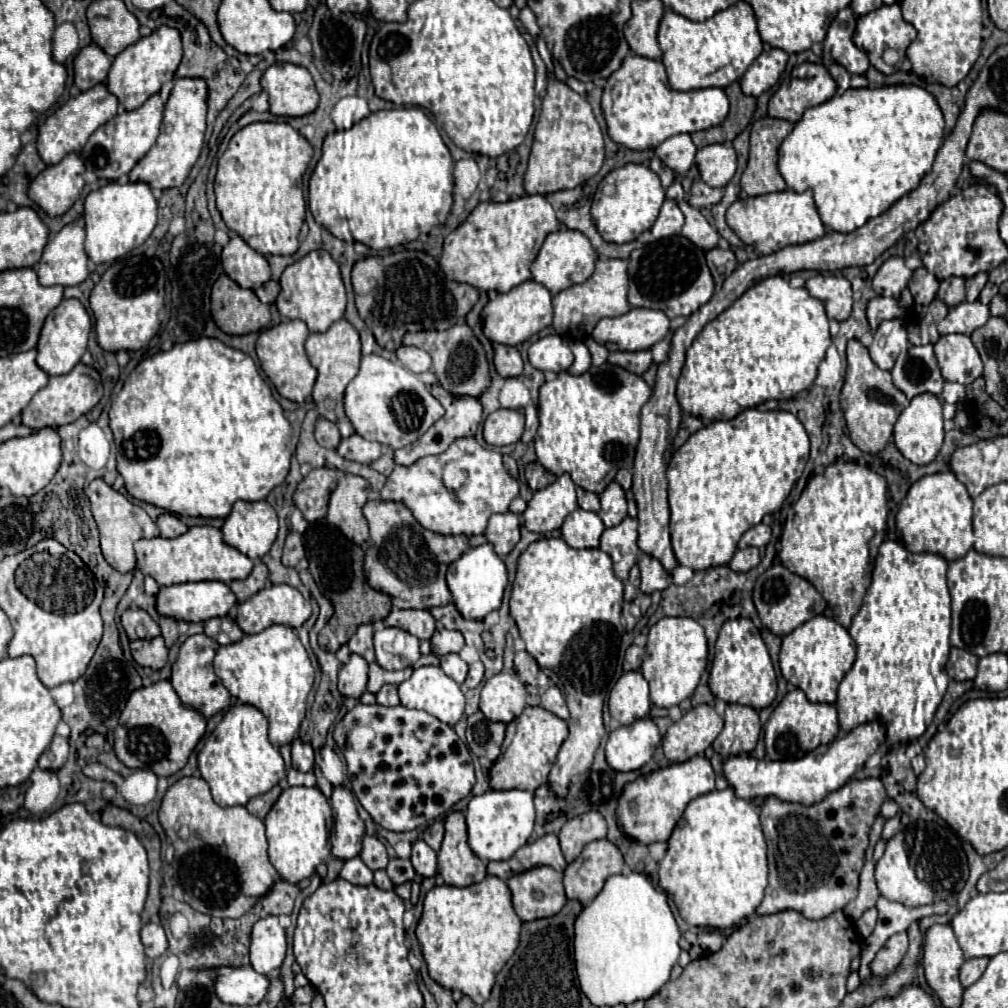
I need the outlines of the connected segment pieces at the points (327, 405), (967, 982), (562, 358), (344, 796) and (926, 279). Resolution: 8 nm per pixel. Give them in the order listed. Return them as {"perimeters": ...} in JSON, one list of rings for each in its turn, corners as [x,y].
{"perimeters":[[[[340,319],[326,333],[310,333],[310,337],[306,339],[306,353],[310,363],[318,369],[318,379],[312,393],[316,411],[320,413],[320,417],[338,425],[342,439],[354,435],[354,427],[344,415],[344,389],[360,369],[360,337],[356,327],[346,319]]],[[[972,957],[972,959],[966,959],[964,965],[960,967],[960,981],[964,987],[970,987],[974,981],[980,979],[980,975],[984,973],[986,965],[988,965],[988,957]]],[[[546,335],[530,345],[528,359],[530,359],[532,367],[536,367],[540,371],[562,373],[572,365],[574,355],[572,355],[566,339],[562,339],[560,335]]],[[[334,787],[330,805],[334,813],[334,831],[330,835],[332,855],[344,861],[350,857],[358,857],[366,831],[364,821],[358,815],[352,791],[348,791],[346,787]]],[[[918,267],[910,279],[908,289],[918,305],[928,305],[936,297],[938,279],[930,271],[926,271],[924,267]]]]}

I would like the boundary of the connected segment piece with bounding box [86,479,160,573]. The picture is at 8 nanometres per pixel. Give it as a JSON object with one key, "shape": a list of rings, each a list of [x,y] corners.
{"shape":[[[94,479],[88,489],[86,495],[92,503],[92,515],[98,523],[100,529],[100,545],[102,545],[102,553],[106,557],[106,561],[120,573],[128,573],[136,569],[136,557],[134,557],[134,543],[138,539],[152,539],[158,537],[160,531],[156,527],[156,523],[148,517],[148,513],[130,503],[124,495],[120,495],[118,491],[114,491],[110,485],[106,485],[102,479]]]}

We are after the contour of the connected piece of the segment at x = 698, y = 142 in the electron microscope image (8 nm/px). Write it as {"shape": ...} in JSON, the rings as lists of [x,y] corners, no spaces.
{"shape":[[[738,81],[728,85],[724,91],[730,99],[730,113],[728,113],[728,117],[722,125],[706,129],[704,137],[702,137],[702,131],[692,133],[692,141],[698,149],[706,147],[706,145],[712,145],[712,143],[730,143],[730,141],[734,141],[746,129],[746,125],[752,121],[752,115],[756,111],[756,99],[744,95],[740,91]]]}

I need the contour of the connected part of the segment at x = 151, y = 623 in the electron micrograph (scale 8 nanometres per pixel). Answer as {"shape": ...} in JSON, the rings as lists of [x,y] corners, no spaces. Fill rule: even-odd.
{"shape":[[[130,607],[122,613],[122,627],[128,635],[130,641],[134,639],[154,639],[160,635],[160,627],[158,623],[142,609],[138,607]]]}

